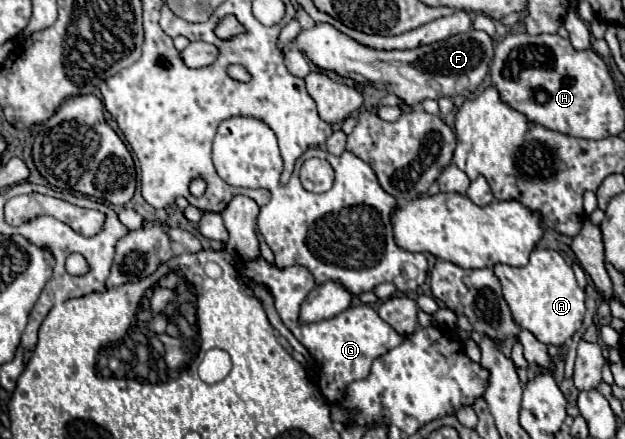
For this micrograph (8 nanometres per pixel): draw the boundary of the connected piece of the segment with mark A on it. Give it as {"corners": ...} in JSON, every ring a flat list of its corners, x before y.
{"corners":[[534,249,530,261,524,267,510,267,498,263,494,267,496,277,502,283,504,299,512,311,514,321,534,333,534,337,544,345,564,345,580,327,586,313,584,299,586,293,578,285,572,267,564,261,558,251]]}

